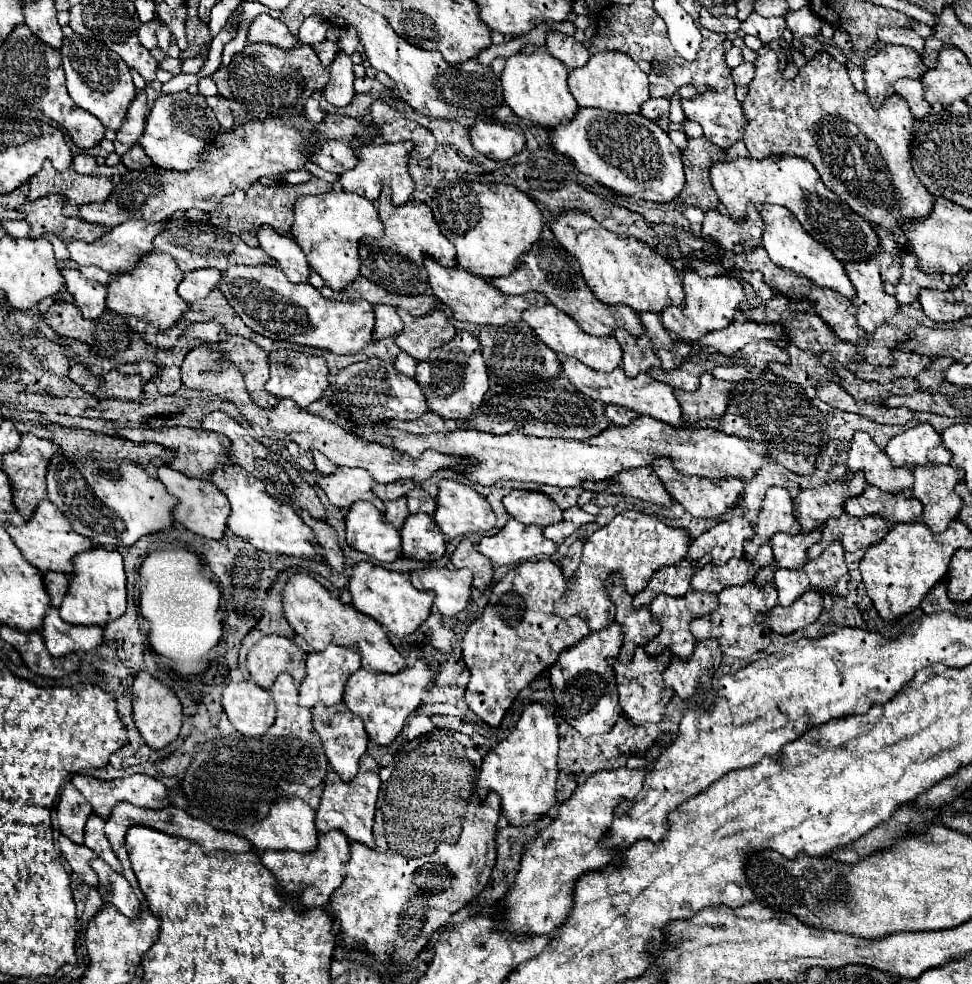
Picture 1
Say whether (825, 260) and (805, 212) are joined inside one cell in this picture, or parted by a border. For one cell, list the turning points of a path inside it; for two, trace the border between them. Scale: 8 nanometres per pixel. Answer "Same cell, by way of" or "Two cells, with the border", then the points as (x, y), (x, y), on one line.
Two cells, with the border (758, 206), (766, 204), (785, 206), (800, 221), (804, 230), (814, 240), (821, 242), (843, 263)

